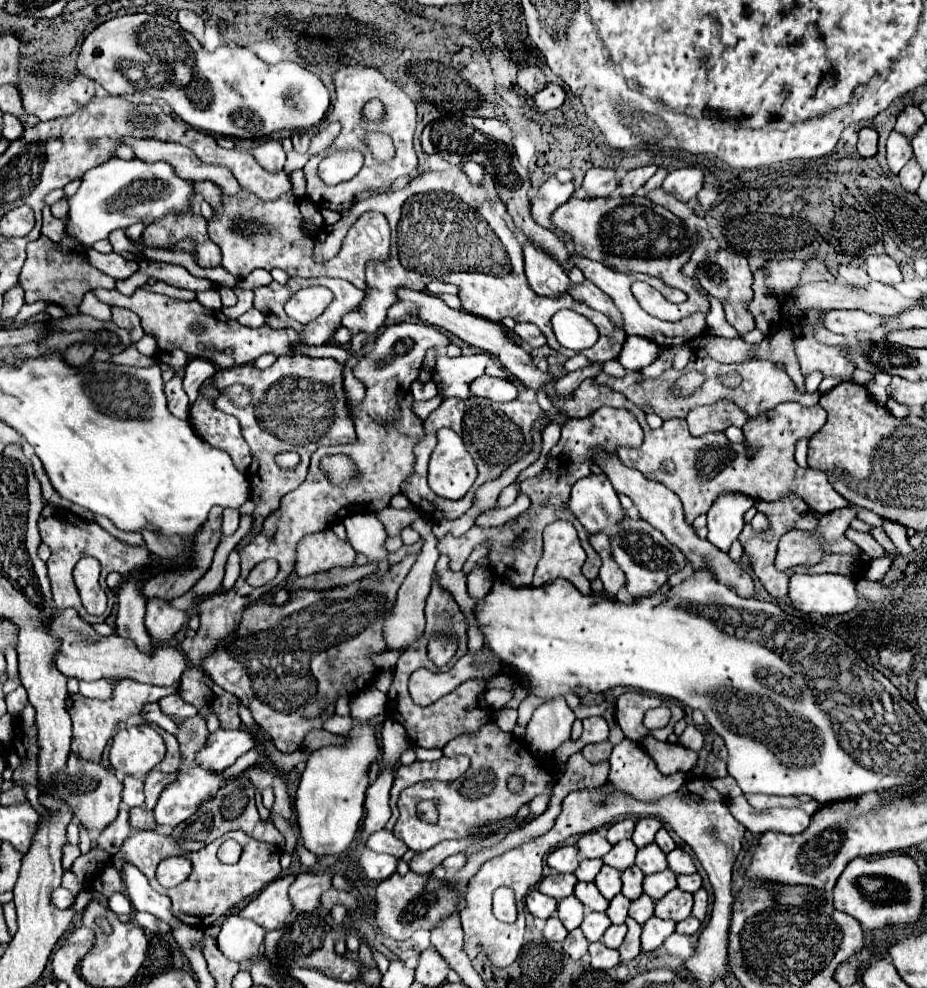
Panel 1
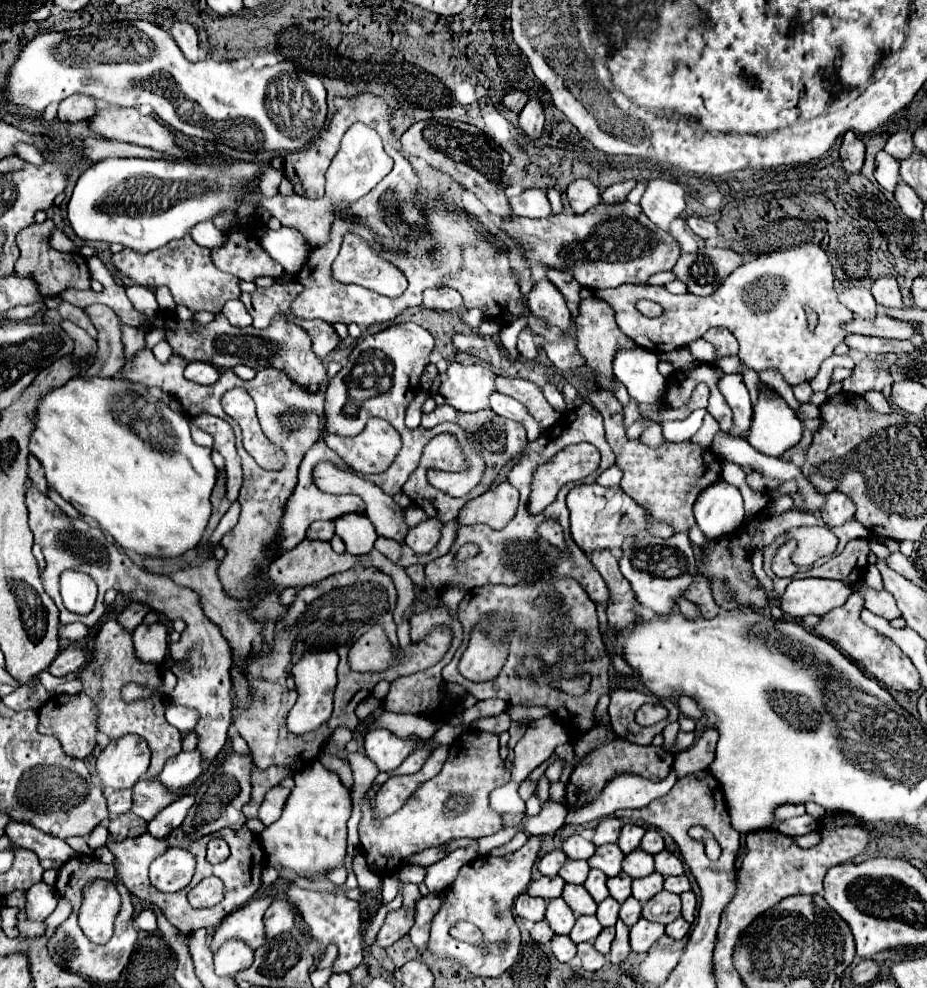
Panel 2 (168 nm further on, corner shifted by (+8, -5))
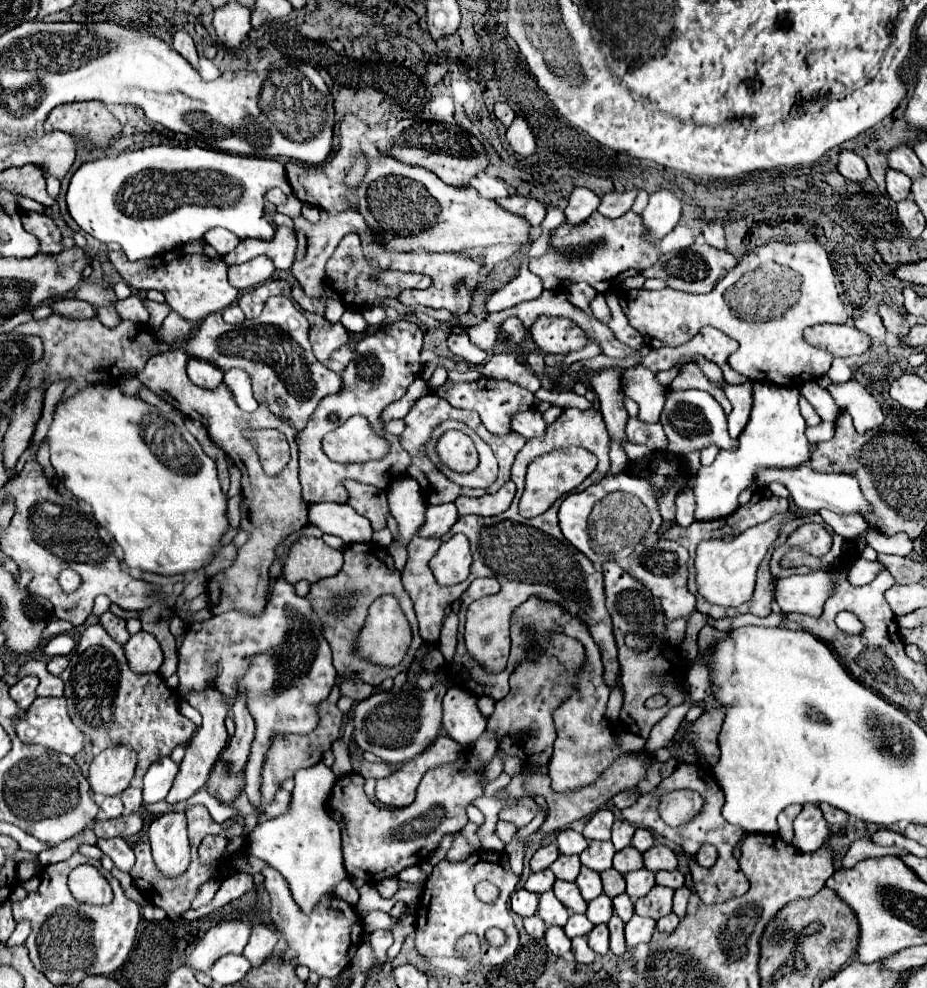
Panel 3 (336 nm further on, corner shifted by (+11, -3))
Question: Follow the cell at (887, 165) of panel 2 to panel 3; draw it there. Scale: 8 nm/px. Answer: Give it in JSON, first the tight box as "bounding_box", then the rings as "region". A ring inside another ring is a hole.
{"bounding_box":[885,167,911,201],"region":[[[891,167],[885,169],[885,181],[887,181],[887,193],[893,201],[901,201],[909,197],[911,193],[911,179],[905,177],[905,173],[895,171]]]}

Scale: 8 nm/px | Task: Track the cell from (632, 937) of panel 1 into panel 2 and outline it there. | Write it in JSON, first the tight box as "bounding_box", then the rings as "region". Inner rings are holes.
{"bounding_box":[610,921,630,963],"region":[[[618,921],[616,925],[616,939],[612,941],[612,951],[610,951],[610,961],[612,963],[622,963],[628,953],[630,953],[630,939],[628,939],[628,927]]]}

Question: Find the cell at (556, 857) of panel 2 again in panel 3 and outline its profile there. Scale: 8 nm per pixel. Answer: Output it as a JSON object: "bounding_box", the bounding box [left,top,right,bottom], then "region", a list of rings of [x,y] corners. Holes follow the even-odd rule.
{"bounding_box":[531,845,559,871],"region":[[[547,845],[547,847],[541,847],[535,851],[533,859],[531,859],[531,869],[533,871],[543,871],[547,869],[555,859],[559,857],[559,849],[555,845]]]}

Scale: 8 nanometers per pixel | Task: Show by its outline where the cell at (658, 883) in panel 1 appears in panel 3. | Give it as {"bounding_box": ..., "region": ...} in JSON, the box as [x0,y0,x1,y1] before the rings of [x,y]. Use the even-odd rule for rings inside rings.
{"bounding_box":[625,869,655,901],"region":[[[639,869],[639,871],[631,871],[625,875],[627,881],[627,889],[625,893],[631,897],[631,901],[637,901],[639,897],[645,897],[653,885],[655,885],[655,873],[647,871],[647,869]]]}

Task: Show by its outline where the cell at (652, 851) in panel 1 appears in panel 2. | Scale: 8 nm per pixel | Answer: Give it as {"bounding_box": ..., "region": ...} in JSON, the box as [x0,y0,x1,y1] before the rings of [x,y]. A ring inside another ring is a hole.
{"bounding_box":[622,849,654,879],"region":[[[636,849],[636,851],[632,851],[632,853],[628,853],[628,855],[624,857],[622,871],[624,871],[626,875],[630,875],[632,879],[636,879],[636,877],[646,877],[646,875],[654,873],[654,859],[652,859],[652,855],[648,855],[646,851]]]}

